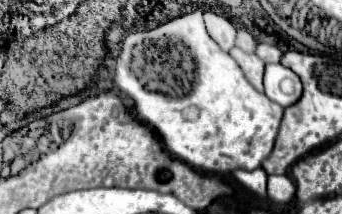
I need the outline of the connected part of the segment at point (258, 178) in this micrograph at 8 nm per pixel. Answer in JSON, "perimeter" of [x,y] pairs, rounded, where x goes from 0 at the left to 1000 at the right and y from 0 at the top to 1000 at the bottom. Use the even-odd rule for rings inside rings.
{"perimeter":[[[751,785],[740,804],[681,804],[681,822],[711,879],[722,879],[751,925],[781,925],[781,888],[775,888],[781,813],[769,785]]]}

